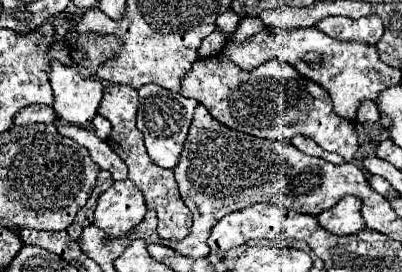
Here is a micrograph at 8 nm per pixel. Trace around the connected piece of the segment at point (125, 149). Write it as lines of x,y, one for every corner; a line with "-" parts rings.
107,85
105,87
105,95
101,99
99,105
99,113
103,117
107,117
113,125
113,131
107,139
109,147
125,161
127,169
129,169
129,179
143,191
145,195
145,205
147,209
153,209
157,213
159,219
159,227
157,233
161,239
171,239
171,241
181,241
185,239
185,235
189,235
191,229
191,211
183,205
173,171
171,169
161,169
159,165
155,165
143,145
143,133
137,129
135,125
135,111
137,111
137,91
133,87
127,85

